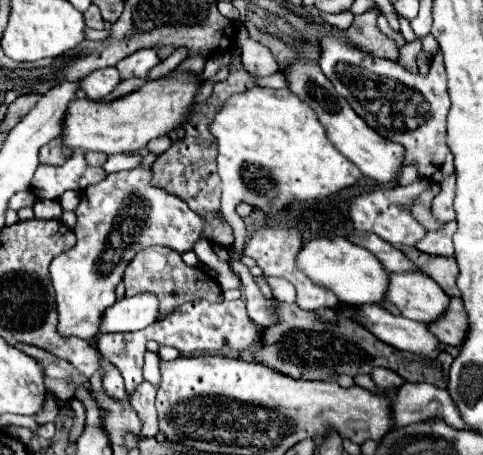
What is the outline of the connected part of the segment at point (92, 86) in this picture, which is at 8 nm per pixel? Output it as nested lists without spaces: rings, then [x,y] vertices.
[[[114,67],[96,69],[94,73],[80,79],[80,87],[90,99],[106,97],[118,83],[120,83],[120,75],[118,75],[118,71]]]

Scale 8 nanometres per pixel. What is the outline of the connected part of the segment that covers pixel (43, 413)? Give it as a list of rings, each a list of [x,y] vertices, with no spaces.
[[[48,393],[48,397],[44,399],[42,409],[34,415],[34,419],[36,419],[36,421],[46,421],[46,423],[48,423],[48,421],[54,421],[54,419],[58,417],[58,413],[60,413],[60,407],[58,407],[54,395]]]

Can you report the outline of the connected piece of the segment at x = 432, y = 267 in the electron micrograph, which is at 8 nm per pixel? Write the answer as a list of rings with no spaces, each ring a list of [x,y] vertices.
[[[402,247],[402,253],[428,277],[432,277],[448,295],[460,295],[456,289],[456,261],[452,257],[434,257],[428,253],[418,251],[416,247]]]

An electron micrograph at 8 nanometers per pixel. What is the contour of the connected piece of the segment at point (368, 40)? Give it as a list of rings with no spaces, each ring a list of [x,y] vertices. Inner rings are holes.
[[[376,7],[368,9],[362,15],[354,15],[354,23],[350,29],[346,29],[348,37],[356,41],[356,45],[364,45],[364,49],[372,49],[378,57],[388,57],[388,59],[398,59],[398,47],[392,39],[388,39],[376,25],[380,11]]]

